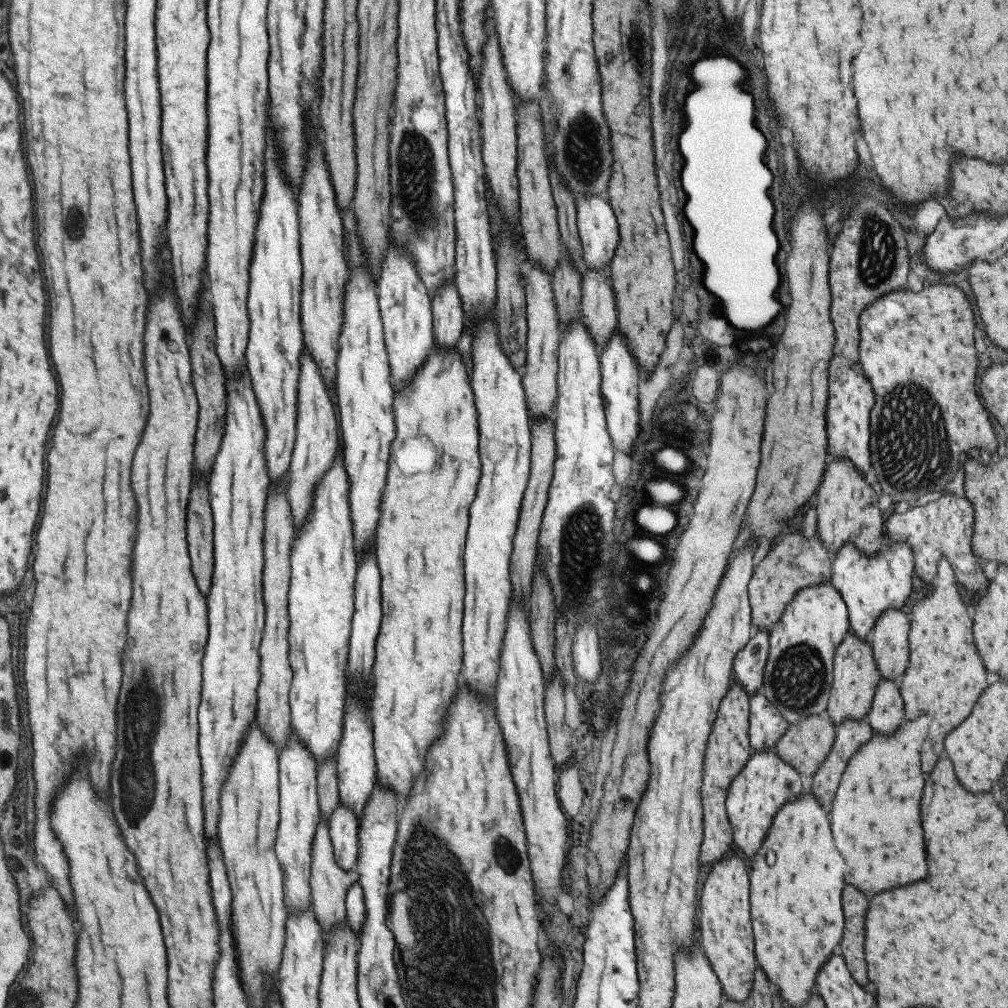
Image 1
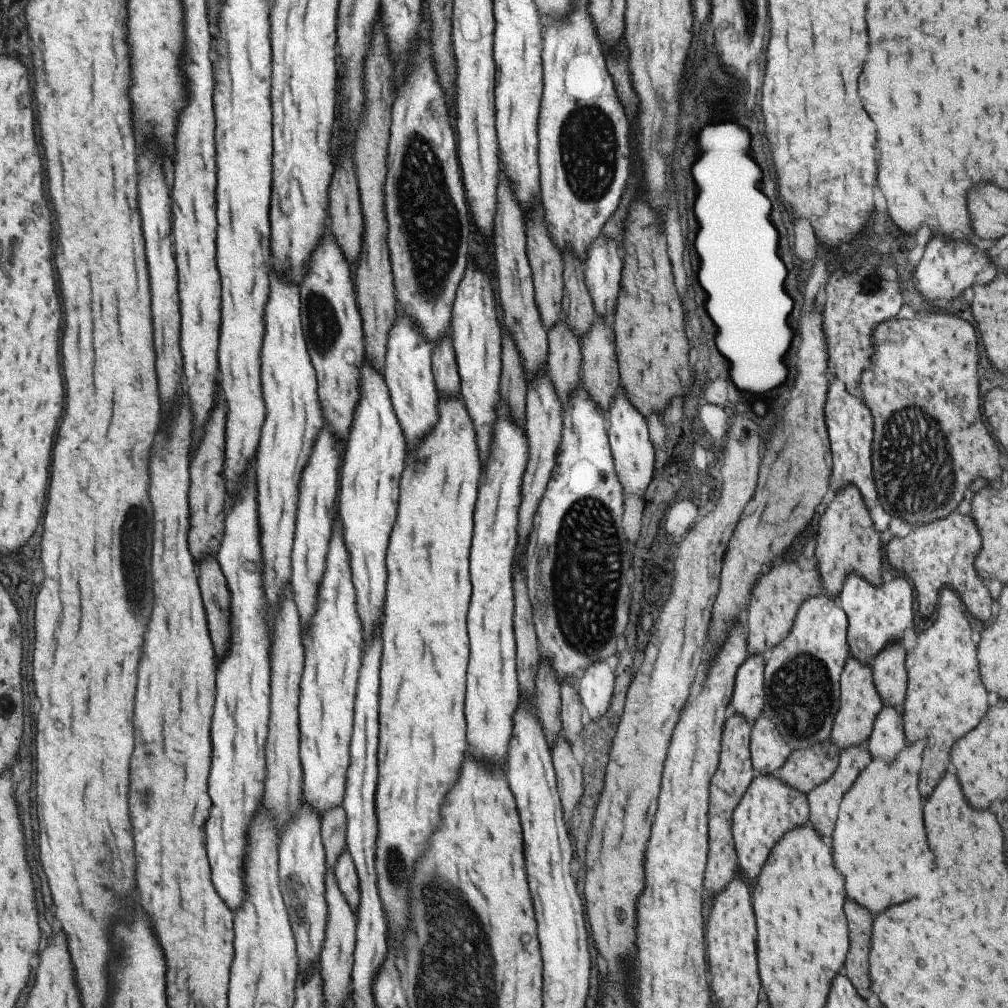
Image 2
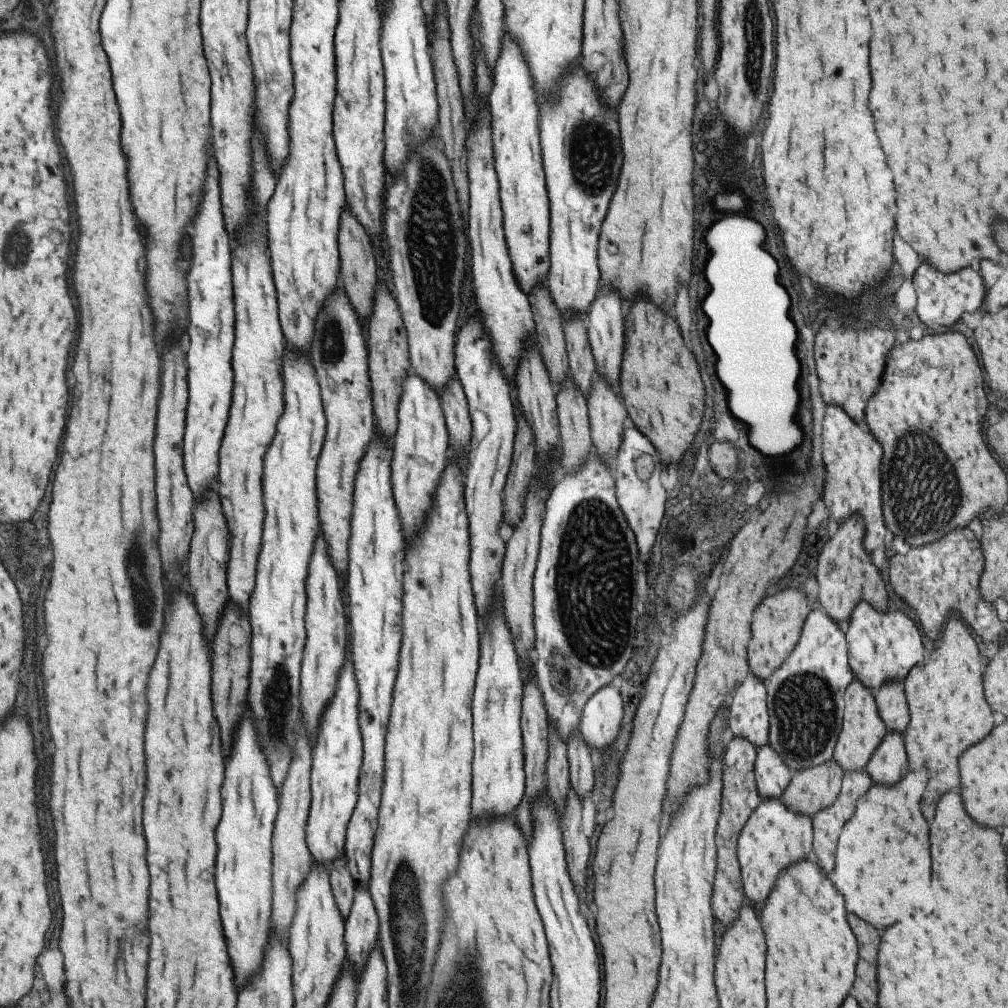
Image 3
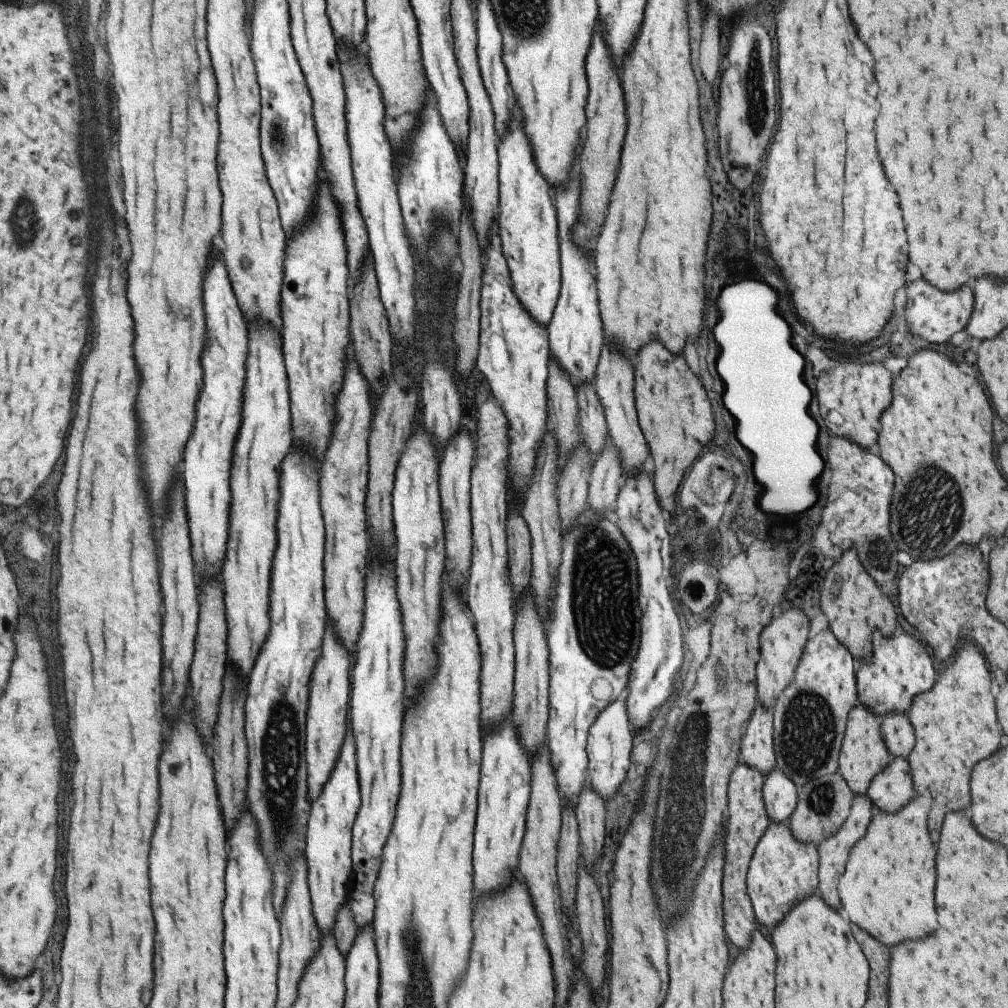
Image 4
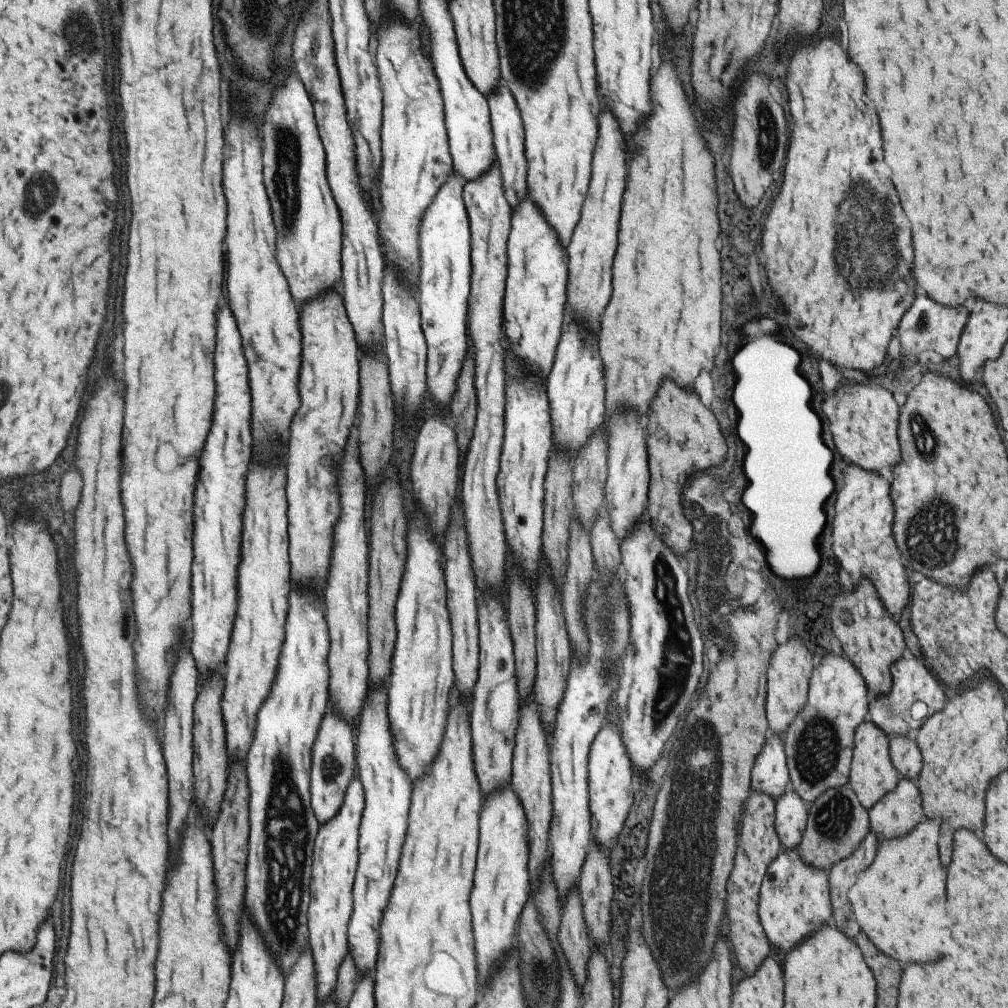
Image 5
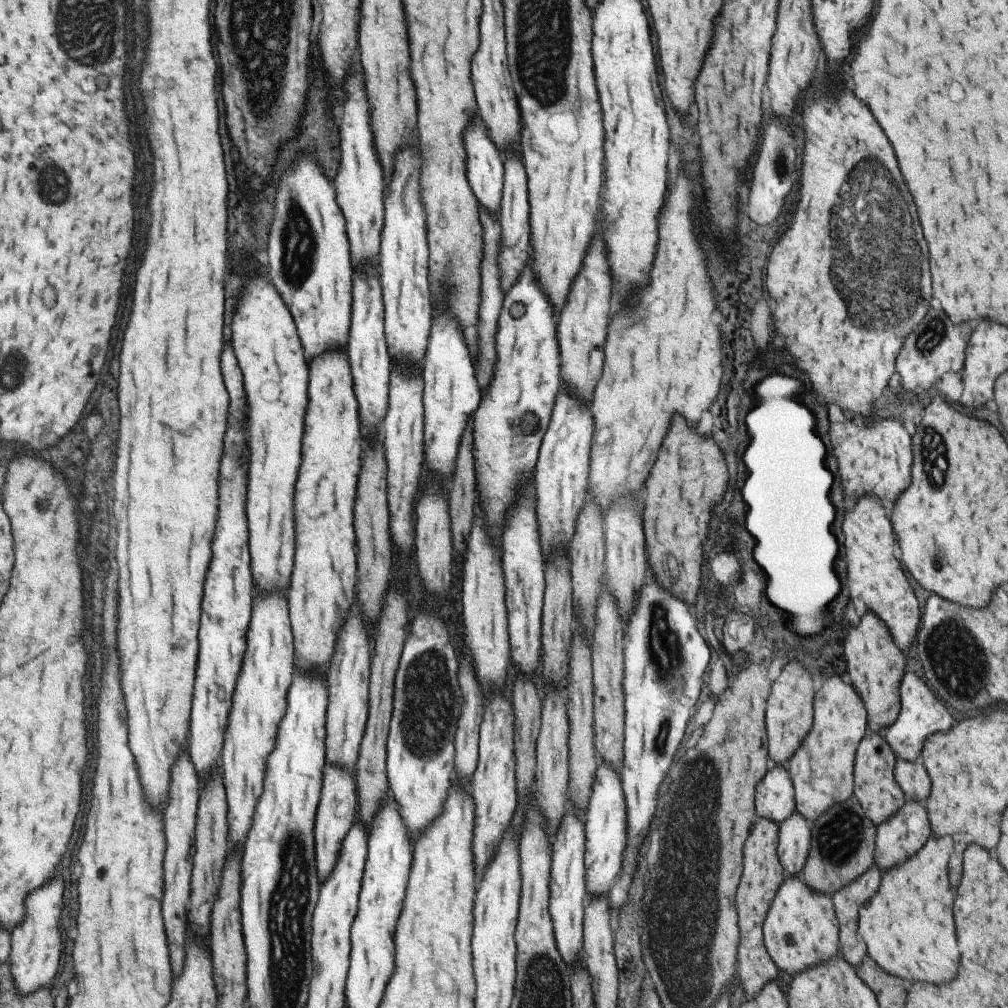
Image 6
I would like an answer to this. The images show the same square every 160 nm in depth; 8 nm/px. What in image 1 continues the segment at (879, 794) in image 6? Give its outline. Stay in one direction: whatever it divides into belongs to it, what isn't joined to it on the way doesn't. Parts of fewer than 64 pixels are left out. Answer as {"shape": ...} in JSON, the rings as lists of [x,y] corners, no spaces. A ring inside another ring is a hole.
{"shape":[[[847,632],[834,652],[832,683],[826,708],[826,716],[835,728],[845,721],[865,720],[880,680],[880,674],[867,640],[858,639],[851,632]]]}

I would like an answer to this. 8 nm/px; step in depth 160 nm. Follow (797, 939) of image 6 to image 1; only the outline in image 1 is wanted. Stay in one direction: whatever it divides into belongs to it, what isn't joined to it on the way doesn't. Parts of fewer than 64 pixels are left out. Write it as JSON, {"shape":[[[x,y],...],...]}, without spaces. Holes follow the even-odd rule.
{"shape":[[[762,750],[761,753],[751,752],[741,772],[732,780],[727,791],[727,818],[733,830],[733,844],[751,858],[761,846],[775,812],[781,804],[789,803],[801,794],[799,775],[785,761],[782,761],[773,750]]]}

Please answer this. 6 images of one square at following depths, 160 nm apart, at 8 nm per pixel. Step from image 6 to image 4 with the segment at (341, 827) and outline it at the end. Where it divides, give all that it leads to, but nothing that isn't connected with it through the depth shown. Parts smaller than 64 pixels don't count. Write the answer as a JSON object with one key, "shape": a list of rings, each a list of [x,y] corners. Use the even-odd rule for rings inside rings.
{"shape":[[[325,628],[321,656],[309,674],[309,702],[305,710],[304,752],[306,761],[306,794],[311,801],[317,800],[333,764],[337,762],[337,752],[343,744],[347,700],[349,700],[349,660],[343,646],[337,642],[333,632]]]}

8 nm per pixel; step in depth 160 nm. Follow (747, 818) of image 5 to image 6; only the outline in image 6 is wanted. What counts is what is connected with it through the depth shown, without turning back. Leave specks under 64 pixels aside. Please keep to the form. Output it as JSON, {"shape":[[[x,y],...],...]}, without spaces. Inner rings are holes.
{"shape":[[[755,818],[750,833],[742,848],[742,871],[736,893],[734,907],[738,916],[739,946],[737,947],[737,978],[741,982],[743,992],[753,998],[761,990],[761,986],[769,980],[777,978],[777,970],[771,964],[762,941],[762,922],[766,917],[773,897],[779,885],[785,880],[784,870],[777,858],[778,824],[766,818]]]}

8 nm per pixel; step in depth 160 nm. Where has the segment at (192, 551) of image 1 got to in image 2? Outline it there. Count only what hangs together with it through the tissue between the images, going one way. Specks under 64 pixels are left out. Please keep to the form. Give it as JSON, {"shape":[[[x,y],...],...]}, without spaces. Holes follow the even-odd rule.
{"shape":[[[207,558],[199,564],[199,590],[207,614],[209,634],[215,650],[215,660],[221,658],[221,652],[225,652],[225,644],[229,644],[229,590],[225,586],[225,578],[213,558]]]}

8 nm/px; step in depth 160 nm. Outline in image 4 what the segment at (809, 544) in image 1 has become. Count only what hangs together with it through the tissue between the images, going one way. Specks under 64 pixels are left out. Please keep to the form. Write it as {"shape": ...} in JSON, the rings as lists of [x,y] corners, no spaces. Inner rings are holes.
{"shape":[[[799,610],[783,612],[779,618],[773,618],[760,634],[760,656],[756,664],[756,700],[765,709],[771,710],[781,694],[781,690],[793,680],[798,660],[807,642],[809,614],[801,614]]]}

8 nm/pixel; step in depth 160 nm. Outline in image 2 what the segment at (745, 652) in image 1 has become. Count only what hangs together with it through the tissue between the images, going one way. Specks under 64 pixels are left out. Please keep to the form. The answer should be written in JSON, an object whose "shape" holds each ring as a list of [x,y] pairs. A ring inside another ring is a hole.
{"shape":[[[759,655],[748,656],[737,669],[729,701],[729,714],[738,714],[751,724],[762,714],[763,667]]]}

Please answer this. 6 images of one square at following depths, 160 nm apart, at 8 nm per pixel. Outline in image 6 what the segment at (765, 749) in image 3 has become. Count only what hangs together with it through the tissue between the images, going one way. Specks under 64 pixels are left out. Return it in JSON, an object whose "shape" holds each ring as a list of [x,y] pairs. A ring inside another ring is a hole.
{"shape":[[[797,812],[780,822],[776,853],[785,877],[799,877],[810,848],[810,826]]]}

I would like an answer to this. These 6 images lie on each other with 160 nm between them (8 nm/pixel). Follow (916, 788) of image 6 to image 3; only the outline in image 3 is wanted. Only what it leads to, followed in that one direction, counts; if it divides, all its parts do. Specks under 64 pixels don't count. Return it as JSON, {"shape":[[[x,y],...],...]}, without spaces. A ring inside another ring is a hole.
{"shape":[[[885,683],[874,690],[877,712],[887,731],[902,734],[908,725],[908,706],[901,683]]]}

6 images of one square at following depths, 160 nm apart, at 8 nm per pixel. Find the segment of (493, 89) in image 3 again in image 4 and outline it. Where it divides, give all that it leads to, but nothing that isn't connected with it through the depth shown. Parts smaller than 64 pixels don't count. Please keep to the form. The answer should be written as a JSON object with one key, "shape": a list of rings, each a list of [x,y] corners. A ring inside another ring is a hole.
{"shape":[[[512,115],[508,119],[506,134],[497,139],[496,153],[498,158],[498,215],[496,216],[497,233],[500,238],[501,254],[506,260],[509,271],[512,293],[519,304],[529,313],[537,324],[545,324],[551,320],[553,309],[557,304],[560,289],[559,241],[553,198],[548,184],[537,172],[531,147],[527,137],[521,132],[519,124],[521,116]]]}

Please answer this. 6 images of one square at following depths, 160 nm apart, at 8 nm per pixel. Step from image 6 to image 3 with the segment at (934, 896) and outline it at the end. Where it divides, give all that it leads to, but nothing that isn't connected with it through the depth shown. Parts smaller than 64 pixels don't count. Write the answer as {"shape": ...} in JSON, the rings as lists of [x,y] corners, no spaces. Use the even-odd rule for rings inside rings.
{"shape":[[[921,770],[917,774],[915,772],[905,774],[903,780],[891,788],[871,784],[867,794],[857,800],[855,814],[849,822],[845,822],[837,840],[835,870],[829,880],[833,880],[833,886],[837,888],[837,892],[841,892],[845,910],[859,916],[875,929],[882,930],[881,936],[887,928],[897,924],[897,920],[925,920],[925,916],[933,916],[931,866],[929,866],[931,855],[929,855],[929,842],[927,842],[927,822],[923,820],[919,812],[919,798],[925,792],[925,780],[927,780],[927,774]]]}

